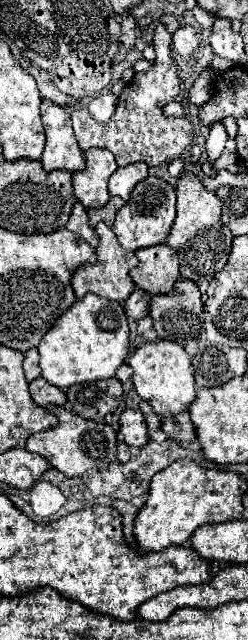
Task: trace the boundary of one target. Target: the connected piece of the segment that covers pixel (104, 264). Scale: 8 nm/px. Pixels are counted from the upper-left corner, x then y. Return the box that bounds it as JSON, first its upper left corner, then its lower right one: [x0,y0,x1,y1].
[72,222,138,302]

